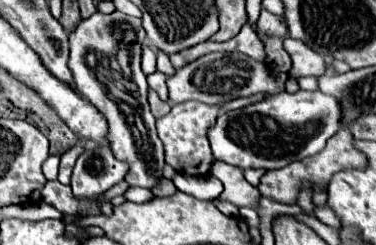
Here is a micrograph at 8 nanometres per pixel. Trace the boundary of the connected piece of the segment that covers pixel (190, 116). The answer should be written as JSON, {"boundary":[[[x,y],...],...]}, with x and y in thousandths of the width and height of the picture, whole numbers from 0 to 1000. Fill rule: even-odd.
{"boundary":[[[481,416],[481,424],[465,424],[449,465],[418,490],[418,555],[428,563],[439,604],[439,661],[460,694],[481,710],[508,710],[508,718],[556,710],[572,645],[556,604],[551,531],[572,506],[577,473],[582,473],[582,433],[556,433],[540,416]]]}

